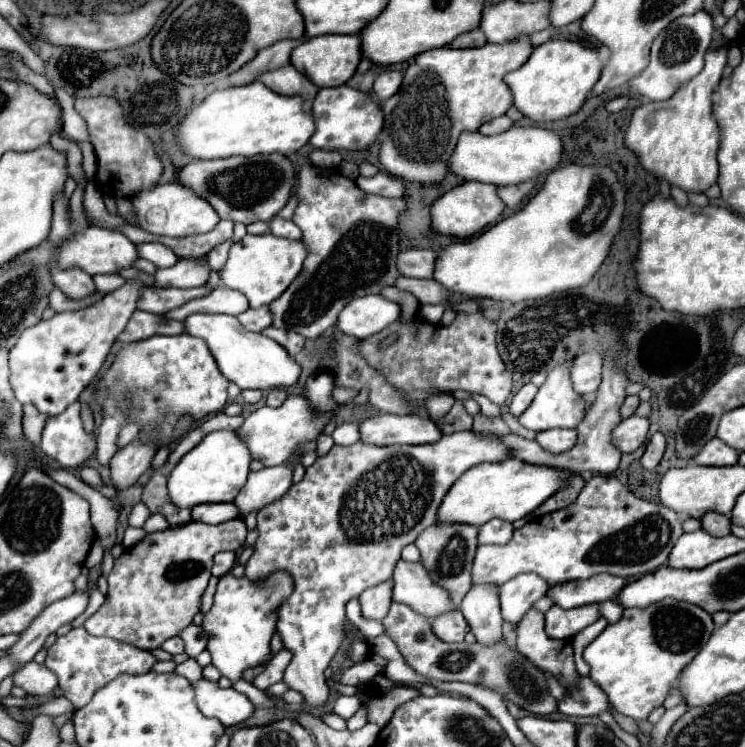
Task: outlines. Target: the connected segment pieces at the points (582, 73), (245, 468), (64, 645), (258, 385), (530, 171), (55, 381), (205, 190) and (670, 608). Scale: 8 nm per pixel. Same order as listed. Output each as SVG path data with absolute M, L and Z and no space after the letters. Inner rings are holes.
M548 40L534 48L524 66L508 72L504 82L508 82L514 94L514 106L528 118L560 120L582 108L592 86L598 82L604 68L604 52L600 48L582 46L576 40Z
M210 432L194 450L174 466L168 476L168 494L174 506L194 508L206 502L232 502L246 484L250 472L250 452L238 442L236 432Z
M82 626L72 628L66 636L60 636L54 646L48 650L46 656L46 666L58 674L62 694L74 704L74 708L86 706L94 692L108 684L112 678L116 678L120 672L126 674L144 674L150 672L152 666L158 662L158 658L152 652L138 650L134 646L126 646L122 642L116 642L112 638L96 638L88 634Z
M190 314L186 320L186 334L198 336L208 342L220 372L238 384L240 390L274 390L290 388L300 378L298 362L278 342L262 336L260 332L246 330L236 316L228 314Z
M512 126L510 130L494 136L484 136L480 132L462 132L454 148L454 154L448 162L448 170L464 180L508 186L536 178L538 174L548 174L552 168L556 168L560 154L562 154L560 138L552 130L544 130L538 126L528 128Z
M130 280L126 286L106 294L100 302L94 306L88 306L84 310L76 312L60 312L54 314L50 320L40 320L36 326L26 328L20 336L20 340L12 346L10 350L10 384L16 394L16 398L22 404L32 404L38 408L38 412L48 414L48 416L58 416L62 414L72 402L78 400L80 392L98 376L112 344L116 342L118 334L124 330L130 314L136 310L136 300L138 300L138 290L144 284L140 280Z
M252 156L252 158L224 158L210 162L190 162L176 170L176 180L184 188L192 190L198 198L212 204L222 220L252 224L270 222L288 202L296 170L286 156Z
M666 598L648 608L624 610L622 618L616 624L608 624L604 632L584 650L584 660L590 664L590 678L602 686L612 706L620 714L630 716L634 720L646 720L654 708L664 704L670 690L678 688L678 678L682 670L706 646L714 628L716 626L712 622L712 616L706 614L702 608L688 602L676 602L672 598Z

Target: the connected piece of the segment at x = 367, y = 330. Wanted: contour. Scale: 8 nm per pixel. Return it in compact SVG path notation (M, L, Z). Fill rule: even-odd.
M370 294L354 298L342 308L342 314L338 316L338 328L348 336L364 340L382 332L398 318L400 306L396 302L390 302L380 294Z

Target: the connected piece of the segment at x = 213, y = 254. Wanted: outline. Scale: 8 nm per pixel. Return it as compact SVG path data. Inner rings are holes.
M226 240L226 242L214 246L214 248L208 252L208 264L210 264L210 268L212 268L214 272L218 272L218 270L224 266L226 254L228 254L230 246L232 246L232 240Z

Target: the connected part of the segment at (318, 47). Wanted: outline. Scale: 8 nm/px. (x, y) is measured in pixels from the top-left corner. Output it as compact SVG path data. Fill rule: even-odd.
M324 34L324 36L308 38L300 46L296 46L290 54L290 64L294 68L298 68L298 72L304 74L318 88L324 88L324 86L346 84L352 78L360 58L362 58L360 56L360 38L356 34Z

